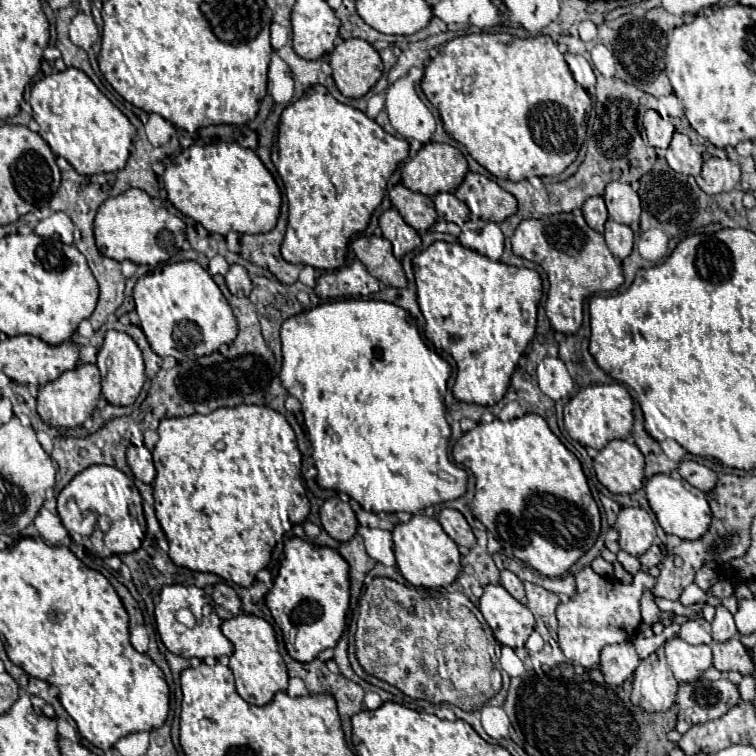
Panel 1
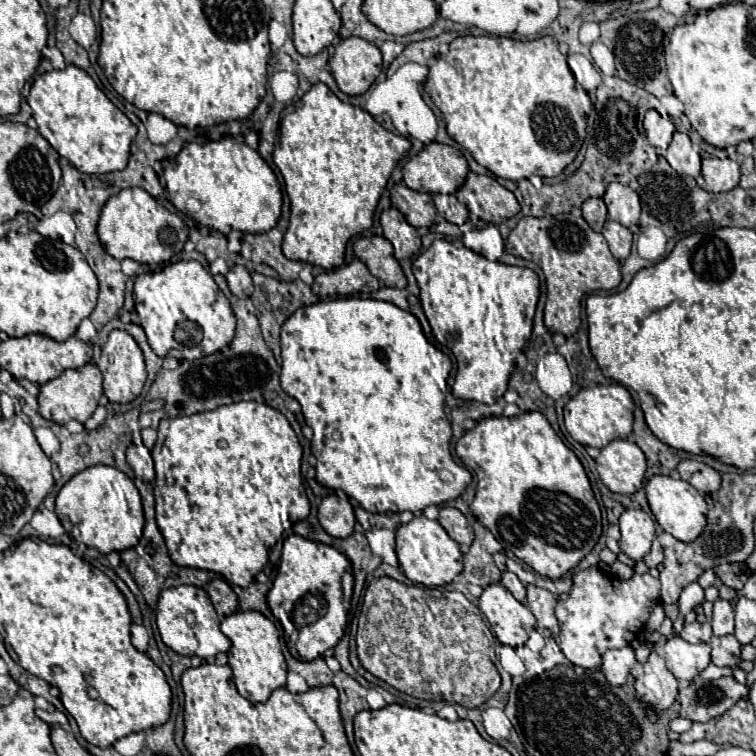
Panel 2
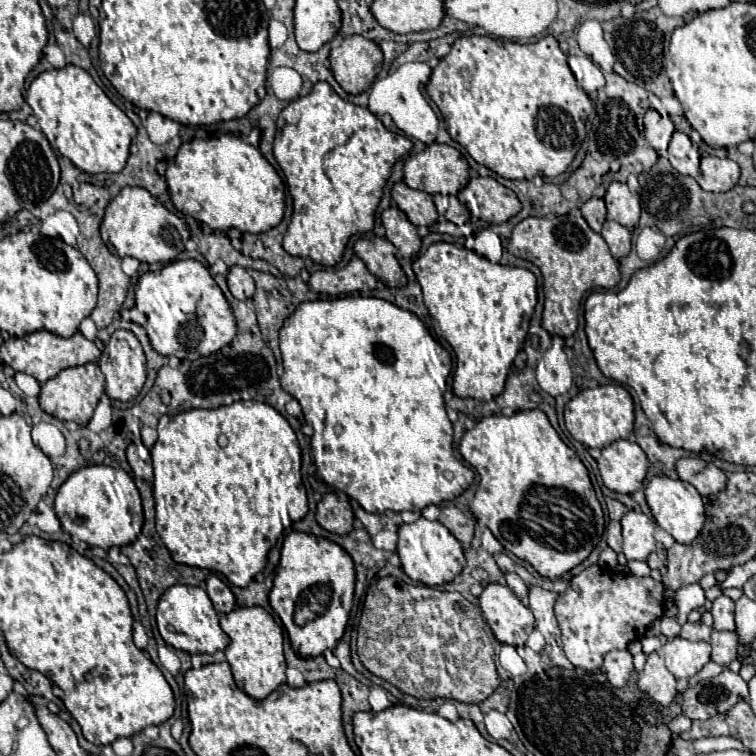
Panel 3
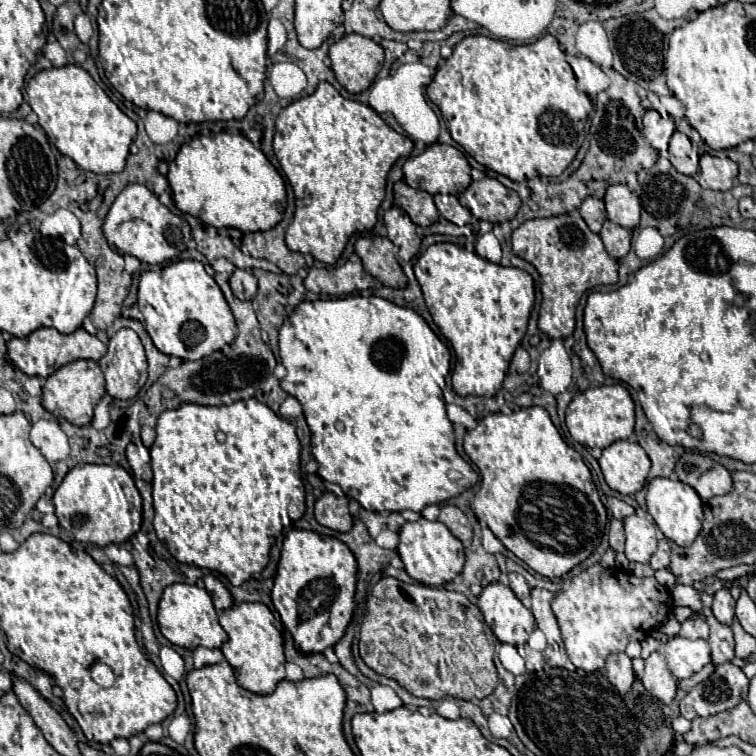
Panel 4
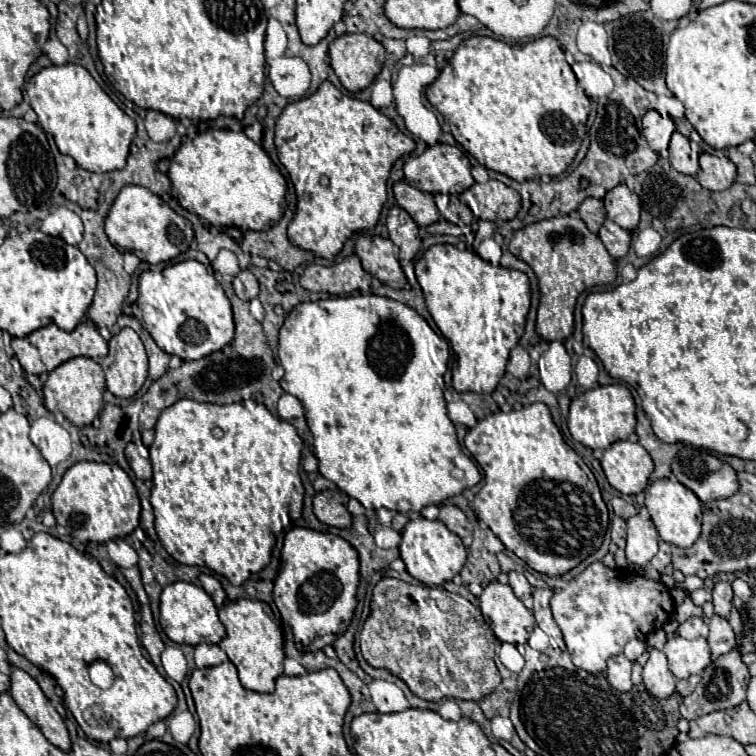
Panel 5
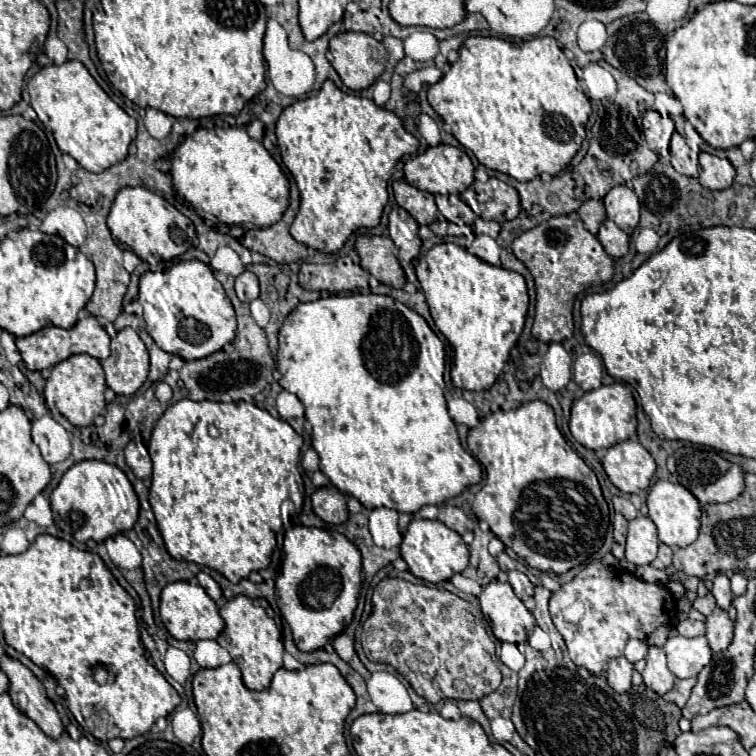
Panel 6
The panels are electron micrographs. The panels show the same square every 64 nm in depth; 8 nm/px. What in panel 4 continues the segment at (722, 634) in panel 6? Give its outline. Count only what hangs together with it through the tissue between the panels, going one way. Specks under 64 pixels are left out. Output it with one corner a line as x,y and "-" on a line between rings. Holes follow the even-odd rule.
713,615
707,617
707,623
710,626
708,644
712,648
712,660
716,664
732,660
734,658
734,634
732,634
732,628
726,626
726,624
720,624

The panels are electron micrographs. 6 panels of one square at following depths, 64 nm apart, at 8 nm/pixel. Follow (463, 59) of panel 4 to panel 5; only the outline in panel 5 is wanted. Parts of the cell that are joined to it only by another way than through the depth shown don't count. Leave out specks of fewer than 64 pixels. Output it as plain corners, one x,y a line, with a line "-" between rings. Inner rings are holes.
470,36
456,48
454,58
446,62
446,66
440,70
440,76
426,88
426,98
444,116
444,120
450,126
452,136
456,138
458,144
464,146
464,150
468,154
472,154
482,166
486,166
494,172
506,174
506,176
514,178
516,182
526,182
526,180
532,180
542,174
560,176
566,170
566,166
574,160
574,156
582,144
582,138
586,134
586,120
588,120
588,112
590,112
590,100
584,94
584,90
578,90
578,80
576,80
570,64
564,58
564,50
552,36
542,36
542,38
526,42
526,44
508,44
508,42
502,42
496,38
488,38
488,36

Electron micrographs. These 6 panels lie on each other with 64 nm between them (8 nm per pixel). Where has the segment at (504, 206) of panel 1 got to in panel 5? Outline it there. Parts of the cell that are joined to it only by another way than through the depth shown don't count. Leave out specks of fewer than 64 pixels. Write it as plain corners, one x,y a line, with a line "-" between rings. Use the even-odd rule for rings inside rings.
488,180
486,184
474,184
464,200
474,210
476,218
490,222
512,220
520,210
520,194
498,180

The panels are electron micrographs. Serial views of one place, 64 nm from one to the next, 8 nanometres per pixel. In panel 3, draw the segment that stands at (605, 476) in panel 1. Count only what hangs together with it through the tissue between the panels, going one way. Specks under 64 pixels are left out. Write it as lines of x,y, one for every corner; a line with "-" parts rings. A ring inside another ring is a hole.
616,440
610,446
602,448
598,468
604,484
610,490
620,494
634,494
644,484
648,458
636,442

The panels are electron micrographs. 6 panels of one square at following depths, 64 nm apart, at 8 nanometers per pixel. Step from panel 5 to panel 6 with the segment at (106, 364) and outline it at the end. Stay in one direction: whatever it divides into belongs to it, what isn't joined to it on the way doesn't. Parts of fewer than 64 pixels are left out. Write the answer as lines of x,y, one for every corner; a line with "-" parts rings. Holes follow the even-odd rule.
124,328
112,340
112,354
100,362
106,372
106,384
116,394
132,396
148,378
150,358
138,332

